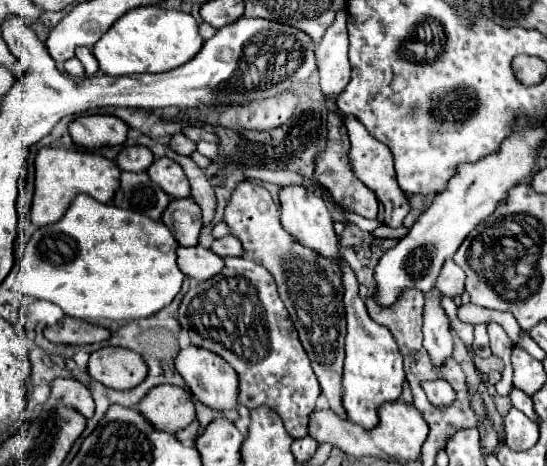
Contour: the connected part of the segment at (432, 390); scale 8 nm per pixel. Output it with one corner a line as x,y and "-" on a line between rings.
438,378
438,380
424,380
422,388
424,388
428,400
430,400
436,408
446,408
446,406
452,404
452,400
456,398
454,388
452,388
446,380
442,380
442,378

